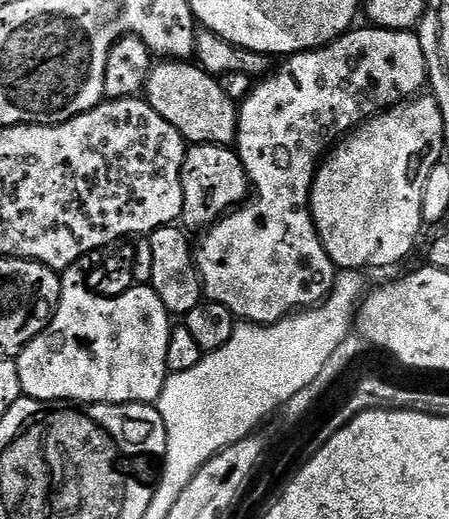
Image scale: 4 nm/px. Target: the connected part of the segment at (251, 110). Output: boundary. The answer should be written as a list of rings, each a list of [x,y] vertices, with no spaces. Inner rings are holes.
[[[364,25],[361,31],[356,30],[349,29],[345,31],[340,38],[335,39],[333,43],[326,44],[325,47],[315,47],[313,51],[299,51],[297,55],[287,56],[281,62],[284,64],[277,71],[275,68],[271,73],[263,76],[253,86],[252,92],[239,104],[240,125],[234,147],[248,174],[248,182],[251,190],[254,192],[254,198],[216,220],[211,227],[201,234],[204,236],[198,241],[196,239],[194,243],[196,268],[203,283],[203,294],[211,302],[218,305],[226,305],[226,309],[230,309],[230,313],[235,315],[237,320],[261,325],[276,323],[280,319],[287,319],[289,315],[297,311],[303,311],[323,303],[332,294],[332,286],[336,284],[338,268],[322,245],[320,234],[316,231],[316,222],[312,219],[312,208],[310,206],[312,183],[316,179],[316,172],[322,160],[329,154],[330,148],[337,140],[347,136],[349,132],[359,127],[361,123],[387,111],[389,107],[395,107],[397,103],[403,103],[406,99],[419,96],[429,82],[430,70],[416,33],[412,31],[387,31],[384,27],[374,27],[371,25]]]

